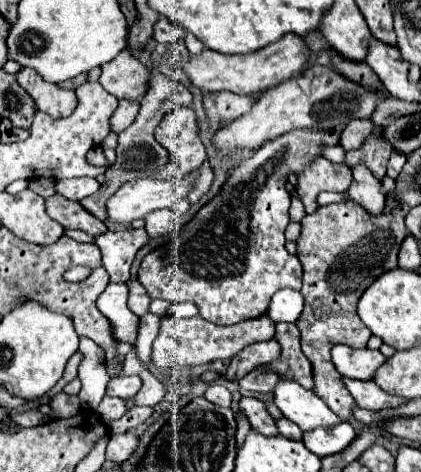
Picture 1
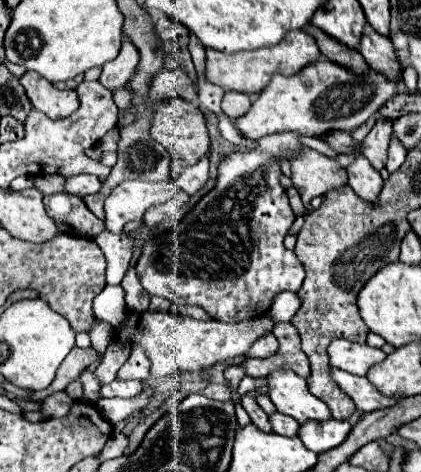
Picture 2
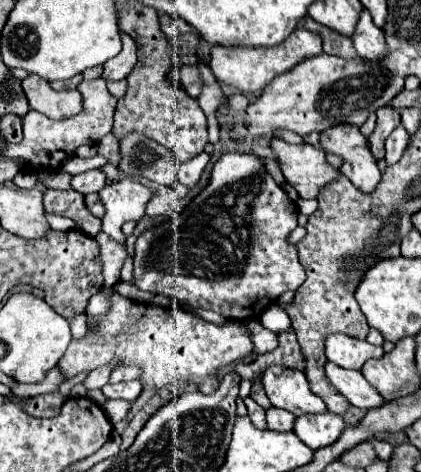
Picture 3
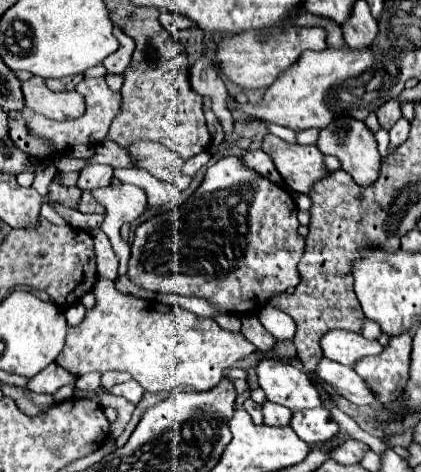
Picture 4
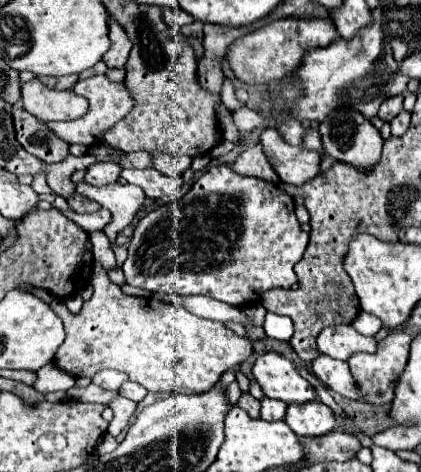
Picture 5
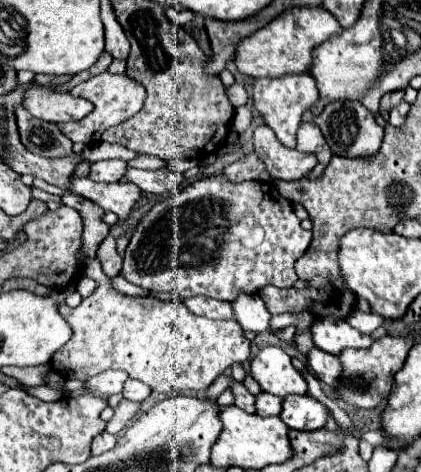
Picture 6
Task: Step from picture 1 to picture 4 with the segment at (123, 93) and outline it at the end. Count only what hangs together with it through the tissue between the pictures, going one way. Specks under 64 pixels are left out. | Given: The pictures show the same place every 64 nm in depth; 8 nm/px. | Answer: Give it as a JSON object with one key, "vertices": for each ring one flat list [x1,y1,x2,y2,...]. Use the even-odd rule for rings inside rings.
{"vertices":[[114,28,116,38,120,42,120,48,116,54,108,56,104,60,104,66,108,70,108,74,124,74,124,70,130,66,132,62,132,52,134,52,134,40,130,36,126,36,124,32,120,32,120,28]]}

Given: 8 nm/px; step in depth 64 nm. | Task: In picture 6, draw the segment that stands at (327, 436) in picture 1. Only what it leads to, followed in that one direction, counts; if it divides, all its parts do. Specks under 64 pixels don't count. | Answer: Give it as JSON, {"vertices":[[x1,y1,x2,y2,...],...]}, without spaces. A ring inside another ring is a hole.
{"vertices":[[288,396,288,400,282,402,280,418,292,430,314,432,326,426,330,414,324,404,310,396]]}

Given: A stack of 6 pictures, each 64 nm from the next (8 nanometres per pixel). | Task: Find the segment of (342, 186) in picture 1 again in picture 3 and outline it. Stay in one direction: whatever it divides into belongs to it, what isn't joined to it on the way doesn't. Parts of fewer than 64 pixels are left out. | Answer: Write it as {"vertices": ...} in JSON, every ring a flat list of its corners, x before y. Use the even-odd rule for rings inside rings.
{"vertices":[[272,138,270,148,280,160,286,182,292,184,304,200,316,198,320,188,340,176,340,170,328,164,322,148,310,144,288,144,280,138]]}

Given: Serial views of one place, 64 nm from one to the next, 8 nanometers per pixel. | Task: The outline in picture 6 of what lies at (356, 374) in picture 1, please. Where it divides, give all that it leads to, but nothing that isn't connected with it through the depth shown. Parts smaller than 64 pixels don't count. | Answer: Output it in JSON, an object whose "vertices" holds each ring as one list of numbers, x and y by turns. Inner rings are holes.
{"vertices":[[322,320,312,326,312,338,314,344,334,356,340,356,342,350,346,348,370,348,372,346,372,336,366,336,352,328,344,320]]}

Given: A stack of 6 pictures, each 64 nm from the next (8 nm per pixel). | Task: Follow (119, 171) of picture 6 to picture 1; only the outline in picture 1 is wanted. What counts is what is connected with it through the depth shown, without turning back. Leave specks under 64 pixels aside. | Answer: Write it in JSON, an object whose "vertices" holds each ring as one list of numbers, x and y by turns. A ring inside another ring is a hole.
{"vertices":[[68,178,68,180,56,180,56,194,64,196,66,200,80,202,82,198,96,192,100,184,94,178]]}

